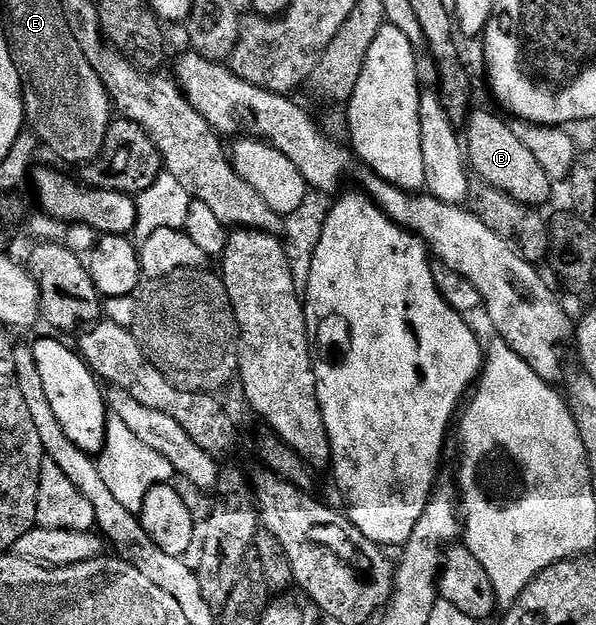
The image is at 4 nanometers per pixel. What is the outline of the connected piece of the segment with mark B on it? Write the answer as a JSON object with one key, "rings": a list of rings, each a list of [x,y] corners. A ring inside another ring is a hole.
{"rings":[[[473,109],[468,115],[468,121],[462,126],[462,145],[466,151],[466,162],[471,173],[477,179],[524,205],[535,208],[542,207],[544,201],[552,194],[554,183],[542,172],[538,160],[525,148],[522,140],[514,136],[511,125],[503,122],[496,114],[488,110]]]}

